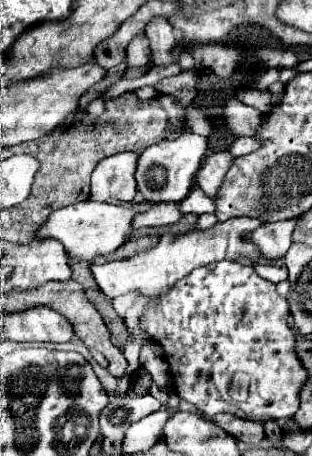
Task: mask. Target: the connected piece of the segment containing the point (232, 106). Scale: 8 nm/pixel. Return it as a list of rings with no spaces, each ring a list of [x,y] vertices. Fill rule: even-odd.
[[[232,98],[226,104],[224,118],[226,118],[226,126],[228,126],[228,130],[232,134],[236,134],[236,136],[252,136],[262,128],[266,116],[262,112],[258,112],[256,108],[246,106],[240,100]]]

